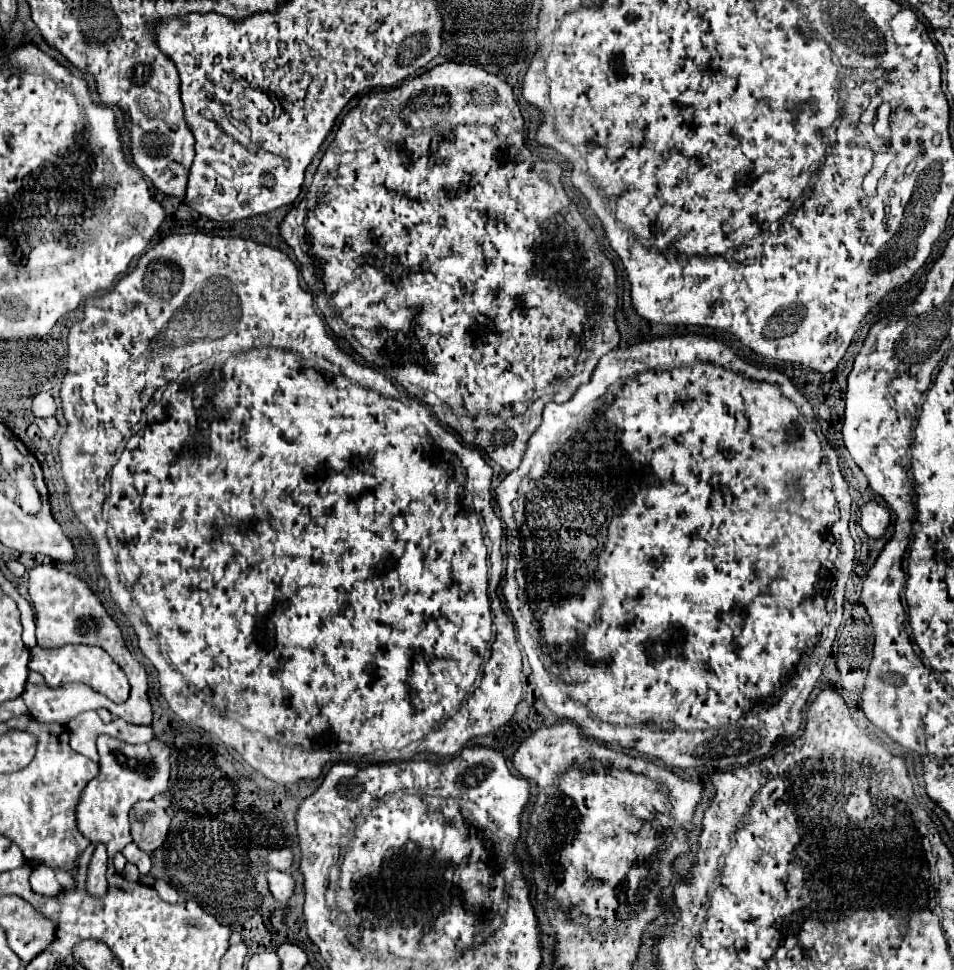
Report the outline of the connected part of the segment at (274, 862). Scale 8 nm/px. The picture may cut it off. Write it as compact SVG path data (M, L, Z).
M281 848L281 850L275 850L269 854L269 866L275 868L275 870L281 870L281 872L287 872L293 864L293 850L289 848Z

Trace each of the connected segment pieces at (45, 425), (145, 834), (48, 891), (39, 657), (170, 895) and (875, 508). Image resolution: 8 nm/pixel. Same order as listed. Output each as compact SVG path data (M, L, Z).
M37 418L35 420L37 422L37 426L39 426L39 430L43 432L43 436L45 438L53 438L55 436L55 432L57 432L57 428L59 428L59 422L57 422L57 418Z
M153 800L137 802L129 812L129 822L131 822L133 842L147 854L151 854L153 850L165 844L171 818Z
M35 866L29 878L32 889L43 896L53 896L59 898L59 894L63 892L61 884L57 882L55 872L47 870L47 866Z
M33 646L29 650L31 658L29 658L29 670L35 670L39 674L43 674L45 682L49 686L61 686L65 682L87 682L91 688L99 690L101 694L105 694L109 700L113 702L125 702L129 698L131 692L131 684L125 676L125 672L121 670L121 666L103 650L97 646L61 646L61 648L41 648L41 646Z
M155 880L153 886L155 886L155 890L159 892L159 896L161 896L165 902L177 902L179 894L173 890L171 884L167 884L167 882L163 882L163 880Z
M869 502L863 510L861 510L861 518L859 518L859 524L863 528L863 532L875 540L879 540L887 526L891 522L891 514L885 506L877 504L877 502Z

